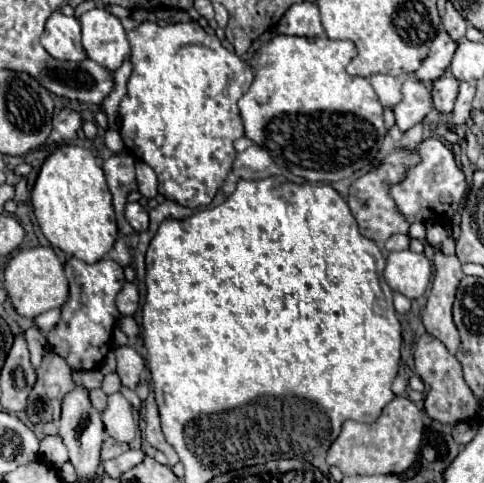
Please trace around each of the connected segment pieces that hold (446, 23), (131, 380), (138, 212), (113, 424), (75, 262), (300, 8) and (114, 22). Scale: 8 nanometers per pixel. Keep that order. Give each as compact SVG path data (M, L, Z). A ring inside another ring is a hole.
M447 4L447 12L443 16L443 28L445 32L451 36L451 40L459 42L463 36L465 36L465 30L467 30L467 22L465 18L453 8L453 4Z
M113 346L113 354L117 358L117 374L119 374L121 382L127 388L135 390L135 386L139 382L139 376L145 368L143 358L131 346Z
M129 202L125 208L125 220L137 230L137 232L145 232L149 226L149 216L147 210L139 204L139 202Z
M119 392L109 396L109 406L101 416L103 416L103 424L109 436L125 444L131 444L135 440L137 424L133 420L131 404Z
M71 256L65 262L65 276L69 283L69 300L61 306L61 320L47 334L47 342L73 370L95 370L111 348L111 336L119 316L115 296L125 284L123 268L109 258L87 264Z
M301 2L301 4L289 6L277 24L277 34L293 34L293 36L305 36L305 38L325 36L317 4Z
M93 8L85 12L79 22L87 56L107 70L117 70L131 50L119 18L103 8Z

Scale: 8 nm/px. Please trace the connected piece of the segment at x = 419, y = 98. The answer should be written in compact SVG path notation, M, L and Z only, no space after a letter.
M407 78L403 82L403 100L393 108L395 120L401 132L419 124L433 110L433 98L425 84Z

